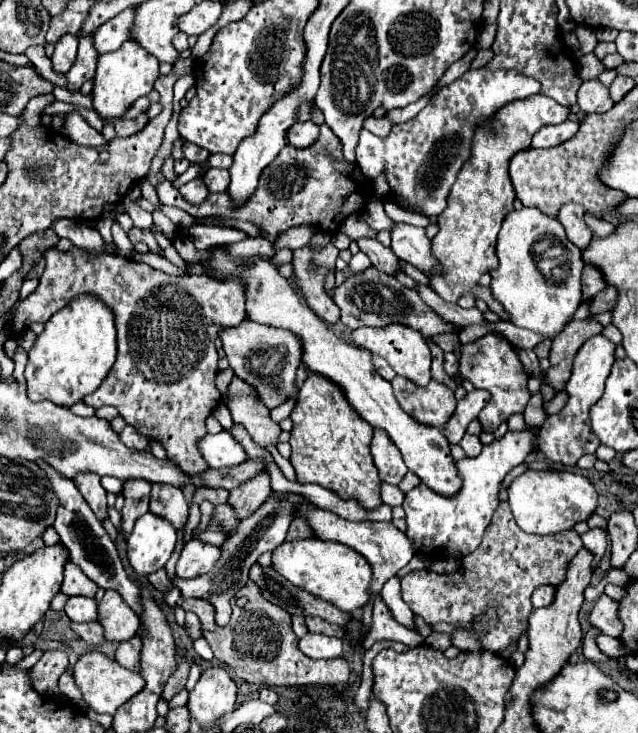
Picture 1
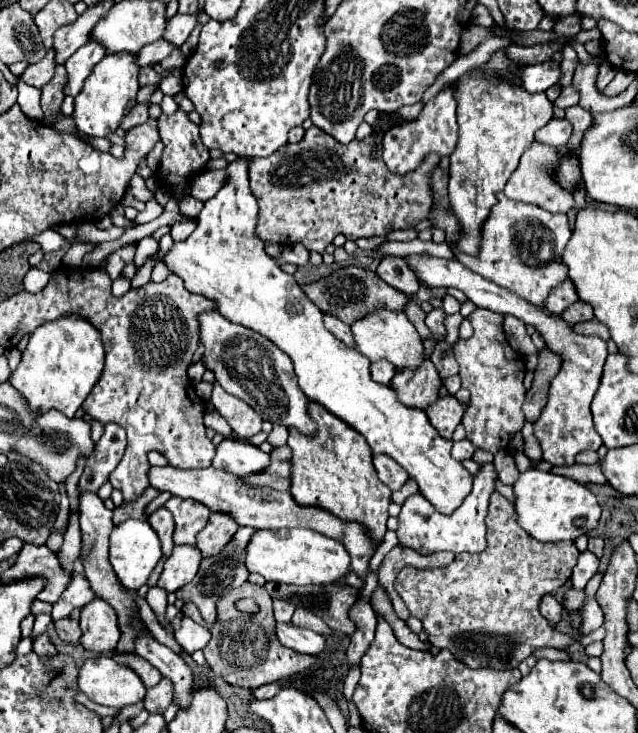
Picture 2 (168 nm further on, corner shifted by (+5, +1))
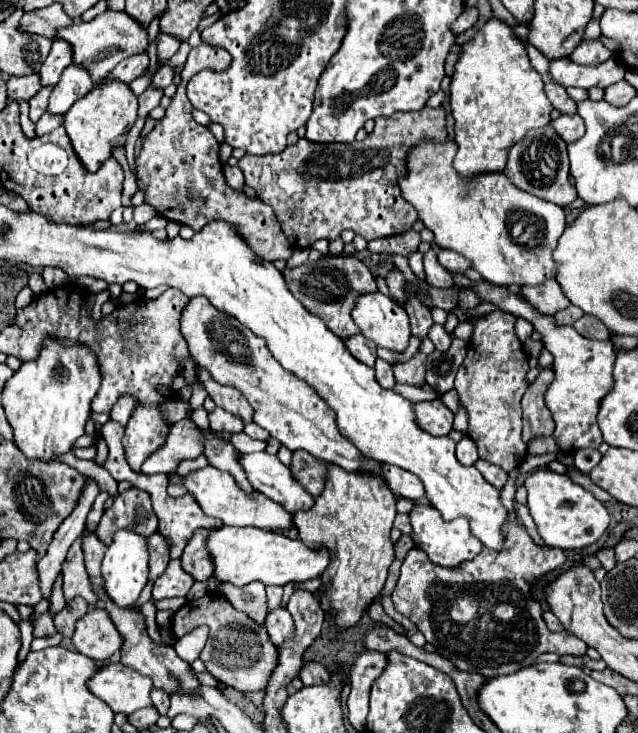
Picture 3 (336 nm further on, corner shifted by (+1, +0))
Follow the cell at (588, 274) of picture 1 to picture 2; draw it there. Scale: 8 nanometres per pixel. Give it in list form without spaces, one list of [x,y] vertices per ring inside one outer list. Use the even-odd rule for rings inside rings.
[[[570,279],[562,281],[560,287],[556,287],[550,297],[546,299],[546,309],[550,313],[556,313],[556,315],[562,315],[564,309],[568,309],[570,305],[574,305],[578,301],[578,293],[574,289],[574,283]]]

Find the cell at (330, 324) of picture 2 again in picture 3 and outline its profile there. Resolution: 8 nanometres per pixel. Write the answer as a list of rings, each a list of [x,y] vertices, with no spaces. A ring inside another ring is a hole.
[[[352,336],[346,340],[346,348],[350,350],[350,354],[354,354],[354,358],[358,358],[362,364],[374,368],[374,362],[376,362],[376,346],[374,342],[370,342],[368,338],[364,336]]]

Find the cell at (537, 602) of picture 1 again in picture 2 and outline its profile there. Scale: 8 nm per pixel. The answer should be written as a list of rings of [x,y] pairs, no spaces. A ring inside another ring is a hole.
[[[554,595],[542,597],[542,601],[540,601],[540,613],[542,613],[542,617],[548,619],[550,625],[556,625],[560,621],[560,611],[562,611],[562,605],[554,599]]]

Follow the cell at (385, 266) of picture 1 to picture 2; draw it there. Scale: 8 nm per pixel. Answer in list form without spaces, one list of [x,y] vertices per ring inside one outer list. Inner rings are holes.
[[[386,255],[380,259],[380,267],[376,267],[376,273],[394,289],[412,295],[420,289],[420,281],[416,279],[414,273],[410,273],[406,261],[402,257],[392,257]]]

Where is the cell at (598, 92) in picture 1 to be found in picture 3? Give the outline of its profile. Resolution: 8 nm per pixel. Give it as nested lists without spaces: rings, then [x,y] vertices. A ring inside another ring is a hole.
[[[596,38],[596,40],[582,40],[578,44],[578,48],[572,52],[570,60],[576,64],[596,66],[600,62],[606,62],[610,56],[612,56],[612,52],[600,42],[600,38]]]

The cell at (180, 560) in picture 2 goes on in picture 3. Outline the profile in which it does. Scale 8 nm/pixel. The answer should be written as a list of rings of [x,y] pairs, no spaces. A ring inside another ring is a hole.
[[[170,560],[168,568],[164,570],[164,574],[154,582],[152,588],[152,598],[154,600],[164,600],[164,598],[176,598],[182,596],[186,598],[190,586],[194,584],[194,580],[190,578],[190,574],[186,574],[180,566],[180,560]]]

